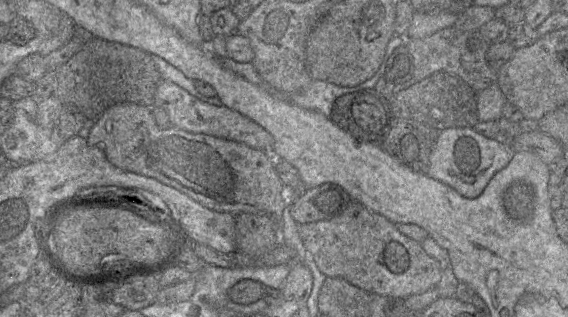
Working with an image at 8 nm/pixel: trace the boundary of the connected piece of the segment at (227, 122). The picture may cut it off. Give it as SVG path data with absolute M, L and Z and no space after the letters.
M162 80L157 87L153 107L161 107L168 113L172 127L244 143L272 155L273 136L259 124L224 105L218 107L202 102L169 80Z

